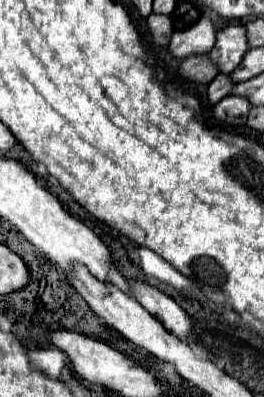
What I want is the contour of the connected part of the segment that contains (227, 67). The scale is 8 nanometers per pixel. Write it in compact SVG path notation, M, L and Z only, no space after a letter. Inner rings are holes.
M228 25L218 31L218 39L214 49L210 51L210 59L220 67L220 73L232 73L248 51L248 37L244 25Z

